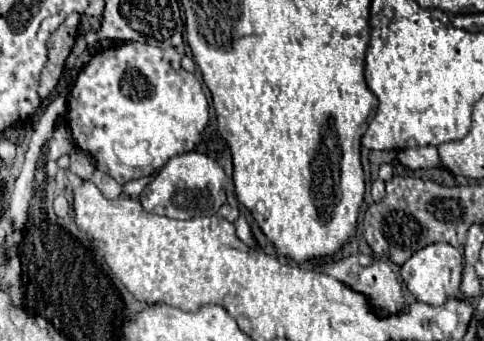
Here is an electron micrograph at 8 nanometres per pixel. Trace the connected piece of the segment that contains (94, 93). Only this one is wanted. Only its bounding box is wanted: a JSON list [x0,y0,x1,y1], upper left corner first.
[68,43,208,185]

